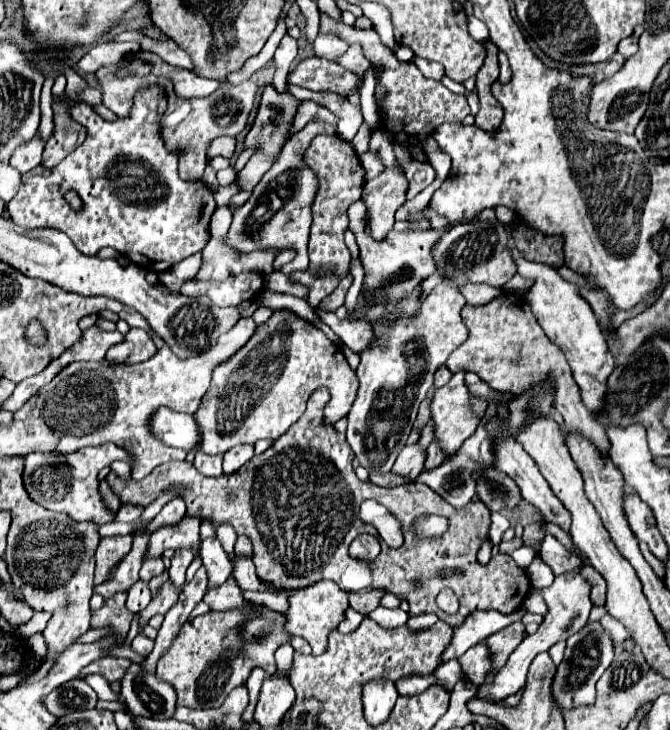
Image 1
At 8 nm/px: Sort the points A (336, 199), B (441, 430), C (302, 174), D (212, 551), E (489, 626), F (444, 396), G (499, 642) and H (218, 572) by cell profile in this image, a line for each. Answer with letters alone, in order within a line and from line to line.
A
B F
C
D H
E
G

